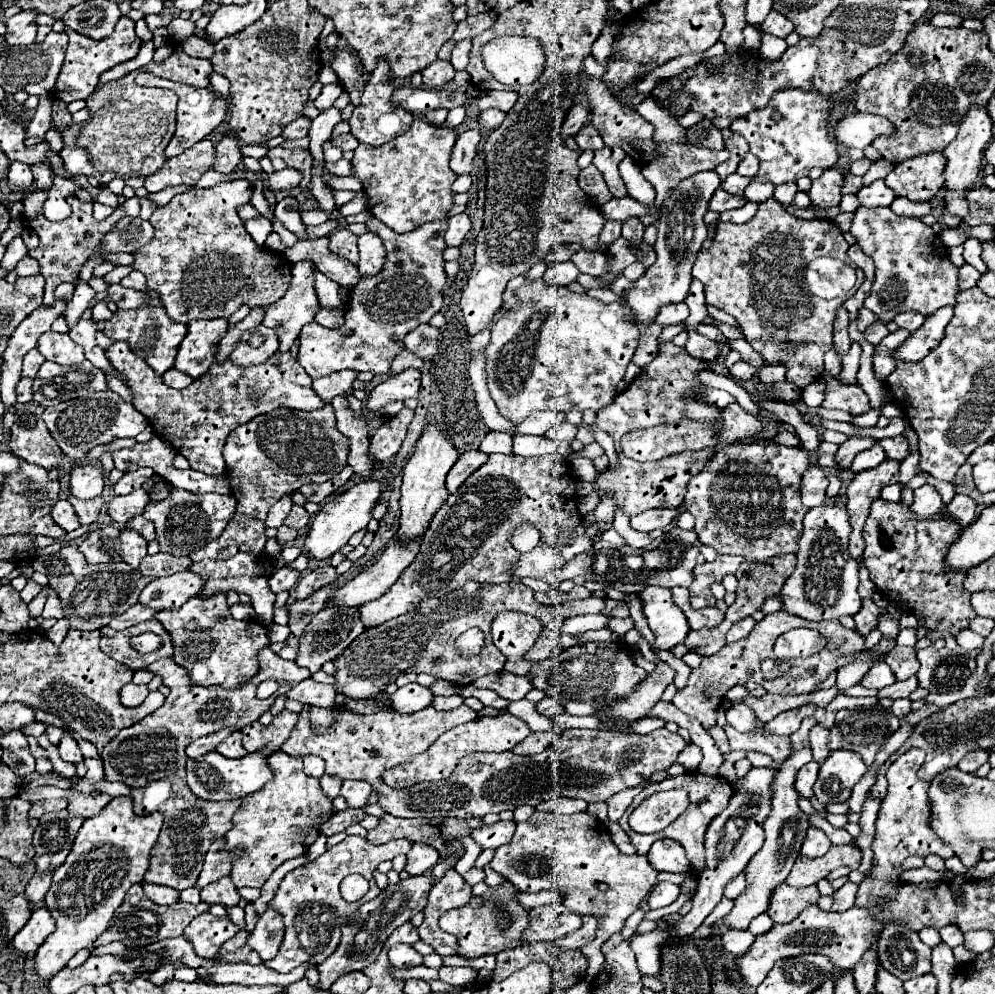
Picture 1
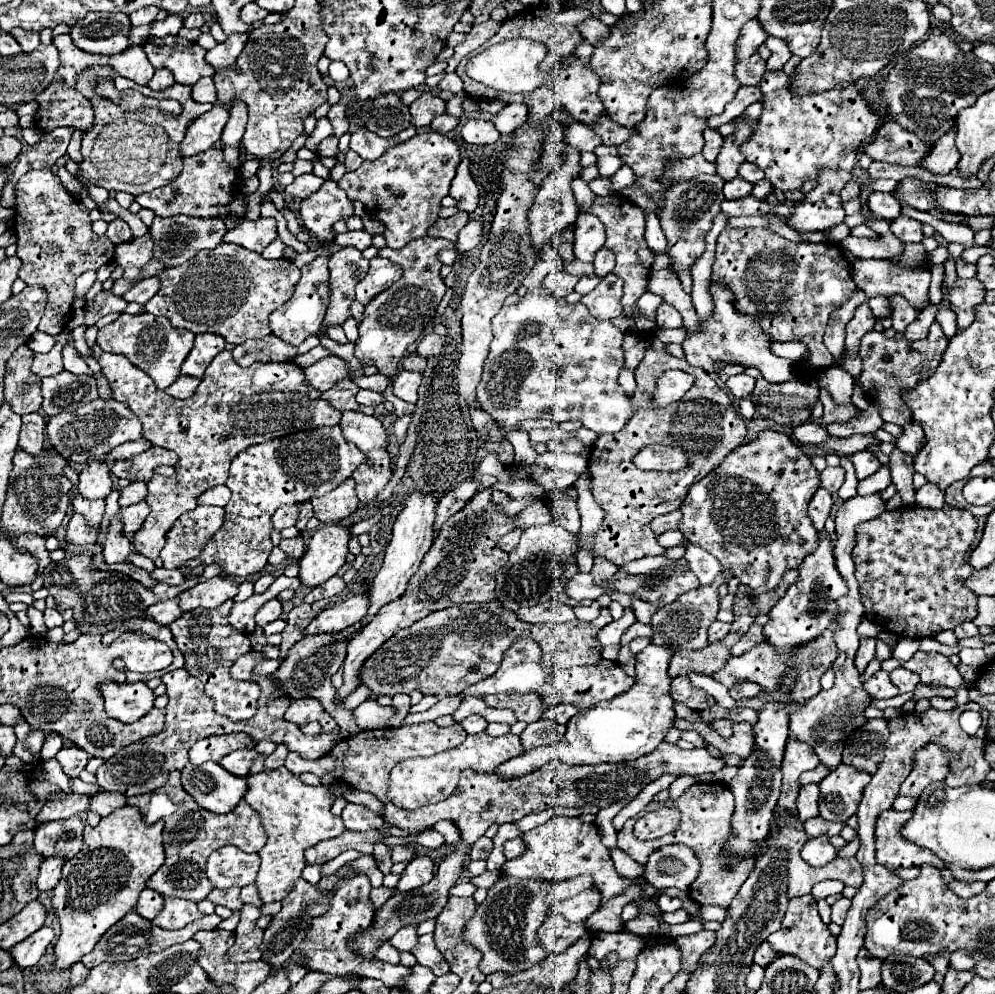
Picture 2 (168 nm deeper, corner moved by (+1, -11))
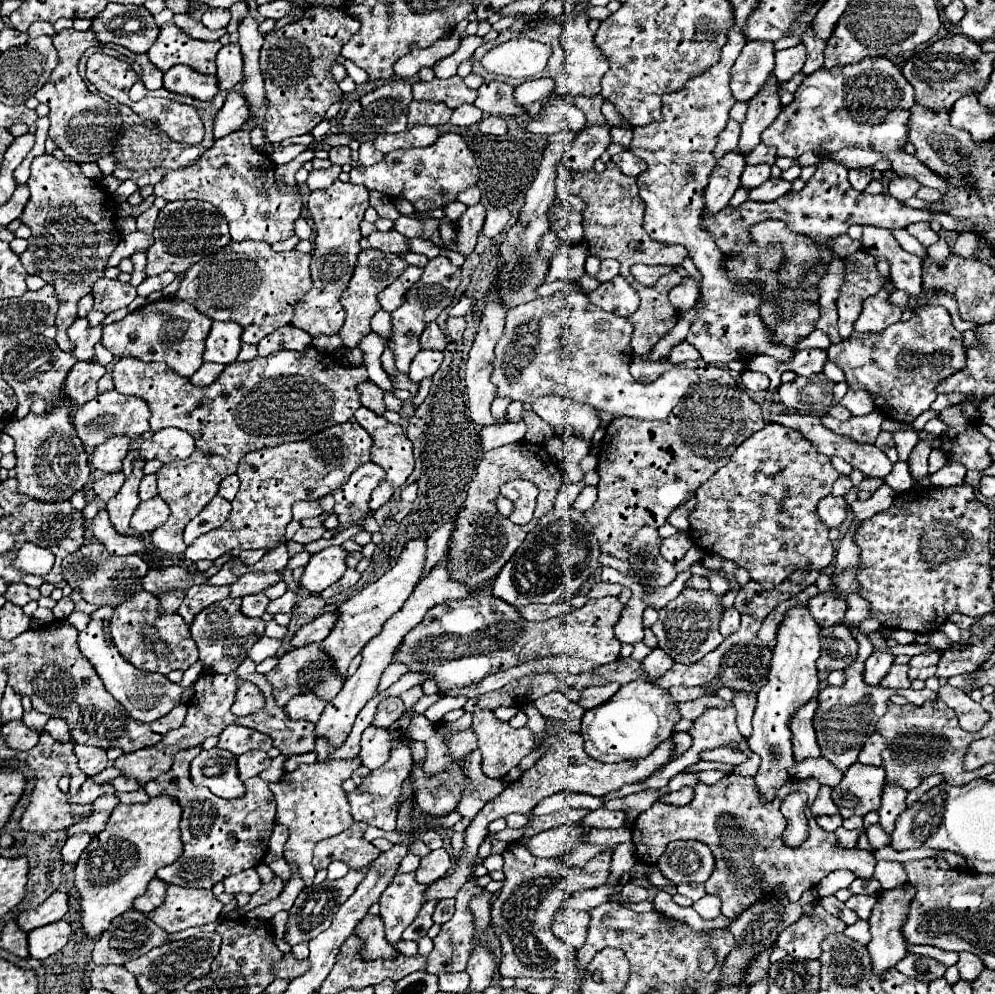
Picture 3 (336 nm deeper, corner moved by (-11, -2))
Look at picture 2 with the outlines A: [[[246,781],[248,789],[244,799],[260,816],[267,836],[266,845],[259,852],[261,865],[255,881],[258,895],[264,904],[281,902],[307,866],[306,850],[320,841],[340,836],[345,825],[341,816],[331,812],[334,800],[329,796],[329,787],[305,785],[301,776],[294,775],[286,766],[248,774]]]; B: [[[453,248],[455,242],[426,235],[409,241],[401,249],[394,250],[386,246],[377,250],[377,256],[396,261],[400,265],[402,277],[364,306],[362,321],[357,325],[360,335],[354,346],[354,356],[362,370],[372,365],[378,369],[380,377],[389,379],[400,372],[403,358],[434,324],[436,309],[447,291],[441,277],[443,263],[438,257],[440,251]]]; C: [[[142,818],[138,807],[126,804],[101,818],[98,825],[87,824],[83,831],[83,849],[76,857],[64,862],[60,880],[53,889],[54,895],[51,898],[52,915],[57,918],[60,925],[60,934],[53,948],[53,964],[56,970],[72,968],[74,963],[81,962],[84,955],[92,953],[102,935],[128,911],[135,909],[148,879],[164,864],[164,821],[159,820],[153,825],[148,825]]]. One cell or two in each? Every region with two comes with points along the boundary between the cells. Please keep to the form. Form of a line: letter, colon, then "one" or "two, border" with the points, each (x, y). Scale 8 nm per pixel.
A: one
B: one
C: one

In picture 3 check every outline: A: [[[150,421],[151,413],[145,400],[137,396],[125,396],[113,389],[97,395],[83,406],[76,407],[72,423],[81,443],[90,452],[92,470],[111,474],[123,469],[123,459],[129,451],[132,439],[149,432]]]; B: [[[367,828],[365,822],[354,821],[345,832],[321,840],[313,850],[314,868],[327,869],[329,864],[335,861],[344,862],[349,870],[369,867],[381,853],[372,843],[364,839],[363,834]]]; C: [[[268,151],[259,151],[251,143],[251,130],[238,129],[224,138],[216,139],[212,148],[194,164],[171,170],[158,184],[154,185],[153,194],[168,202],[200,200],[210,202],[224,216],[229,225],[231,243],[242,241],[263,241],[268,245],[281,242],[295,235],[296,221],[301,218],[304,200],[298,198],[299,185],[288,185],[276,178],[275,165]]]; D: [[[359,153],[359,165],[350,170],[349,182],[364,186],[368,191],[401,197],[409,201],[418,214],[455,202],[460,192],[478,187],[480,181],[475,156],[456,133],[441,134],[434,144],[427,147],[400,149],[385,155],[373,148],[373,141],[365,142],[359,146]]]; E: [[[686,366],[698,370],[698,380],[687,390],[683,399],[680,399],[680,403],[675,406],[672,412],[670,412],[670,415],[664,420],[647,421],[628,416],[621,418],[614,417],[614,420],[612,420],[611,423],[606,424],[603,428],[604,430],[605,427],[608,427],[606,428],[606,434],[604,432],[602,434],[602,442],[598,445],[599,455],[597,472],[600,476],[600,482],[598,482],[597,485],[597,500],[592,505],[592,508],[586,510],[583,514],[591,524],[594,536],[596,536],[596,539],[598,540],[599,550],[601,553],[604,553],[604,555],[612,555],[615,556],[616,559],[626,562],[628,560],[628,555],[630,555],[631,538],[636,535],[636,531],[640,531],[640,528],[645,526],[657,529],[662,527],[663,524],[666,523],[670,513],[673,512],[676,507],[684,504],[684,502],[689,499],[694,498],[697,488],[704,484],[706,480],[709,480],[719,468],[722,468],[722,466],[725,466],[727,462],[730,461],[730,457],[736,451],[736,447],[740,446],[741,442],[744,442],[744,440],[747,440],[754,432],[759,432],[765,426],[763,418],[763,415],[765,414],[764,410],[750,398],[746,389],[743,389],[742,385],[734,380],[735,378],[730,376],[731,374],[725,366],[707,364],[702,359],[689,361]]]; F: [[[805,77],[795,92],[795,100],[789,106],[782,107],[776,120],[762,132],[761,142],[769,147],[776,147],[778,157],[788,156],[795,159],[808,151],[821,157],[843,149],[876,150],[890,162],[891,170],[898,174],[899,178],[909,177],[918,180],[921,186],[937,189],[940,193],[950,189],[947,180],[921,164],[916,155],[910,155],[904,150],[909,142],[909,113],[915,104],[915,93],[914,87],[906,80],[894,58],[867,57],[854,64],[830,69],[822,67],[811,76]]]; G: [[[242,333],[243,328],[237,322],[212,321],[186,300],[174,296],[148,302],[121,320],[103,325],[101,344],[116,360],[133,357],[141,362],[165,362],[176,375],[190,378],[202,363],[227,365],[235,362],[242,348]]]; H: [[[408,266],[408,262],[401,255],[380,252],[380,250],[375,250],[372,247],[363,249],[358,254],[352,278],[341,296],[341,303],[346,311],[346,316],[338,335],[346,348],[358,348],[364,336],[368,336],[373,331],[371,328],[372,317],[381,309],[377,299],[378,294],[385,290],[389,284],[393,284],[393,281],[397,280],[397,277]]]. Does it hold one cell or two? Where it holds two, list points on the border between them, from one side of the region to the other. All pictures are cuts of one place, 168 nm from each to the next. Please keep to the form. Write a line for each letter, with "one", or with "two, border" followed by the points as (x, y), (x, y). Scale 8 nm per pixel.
A: two, border (131, 439), (124, 434), (112, 435), (99, 443), (90, 452)
B: one
C: one
D: two, border (384, 155), (372, 165), (359, 165)
E: one
F: one
G: two, border (213, 321), (204, 340), (203, 362)
H: one

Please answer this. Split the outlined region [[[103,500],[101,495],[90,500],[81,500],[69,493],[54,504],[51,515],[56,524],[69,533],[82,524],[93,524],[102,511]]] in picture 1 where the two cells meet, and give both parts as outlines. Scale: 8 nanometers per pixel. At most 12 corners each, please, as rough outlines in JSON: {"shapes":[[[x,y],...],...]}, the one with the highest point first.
{"shapes":[[[69,493],[73,505],[83,525],[93,524],[104,505],[101,495],[81,500]],[[66,498],[54,504],[51,515],[68,533],[82,525]]]}

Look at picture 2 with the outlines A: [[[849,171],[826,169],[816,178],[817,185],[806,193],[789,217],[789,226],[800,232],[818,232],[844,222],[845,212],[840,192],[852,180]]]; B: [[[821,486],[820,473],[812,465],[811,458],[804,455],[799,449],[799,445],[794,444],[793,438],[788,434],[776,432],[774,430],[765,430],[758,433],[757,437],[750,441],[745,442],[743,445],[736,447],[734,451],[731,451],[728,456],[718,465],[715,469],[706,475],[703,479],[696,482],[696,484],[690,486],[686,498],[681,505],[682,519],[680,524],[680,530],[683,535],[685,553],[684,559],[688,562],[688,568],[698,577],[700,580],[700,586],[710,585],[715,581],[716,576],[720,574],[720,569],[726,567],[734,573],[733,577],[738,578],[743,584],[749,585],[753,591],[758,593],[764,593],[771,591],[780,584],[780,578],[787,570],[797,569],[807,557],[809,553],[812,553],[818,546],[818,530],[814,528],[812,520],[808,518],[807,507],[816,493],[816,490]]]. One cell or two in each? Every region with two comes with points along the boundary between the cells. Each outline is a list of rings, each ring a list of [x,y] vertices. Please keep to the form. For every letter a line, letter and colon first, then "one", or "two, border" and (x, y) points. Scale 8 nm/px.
A: one
B: two, border (684, 543), (690, 542), (699, 545), (707, 550), (722, 566)

